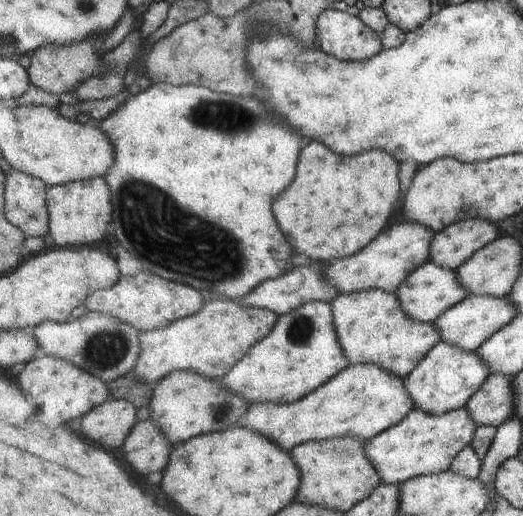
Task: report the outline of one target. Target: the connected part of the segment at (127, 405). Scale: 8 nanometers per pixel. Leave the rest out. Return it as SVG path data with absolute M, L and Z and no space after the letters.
M110 398L104 405L86 414L86 418L70 422L70 426L106 448L122 448L138 423L138 409L128 400Z

